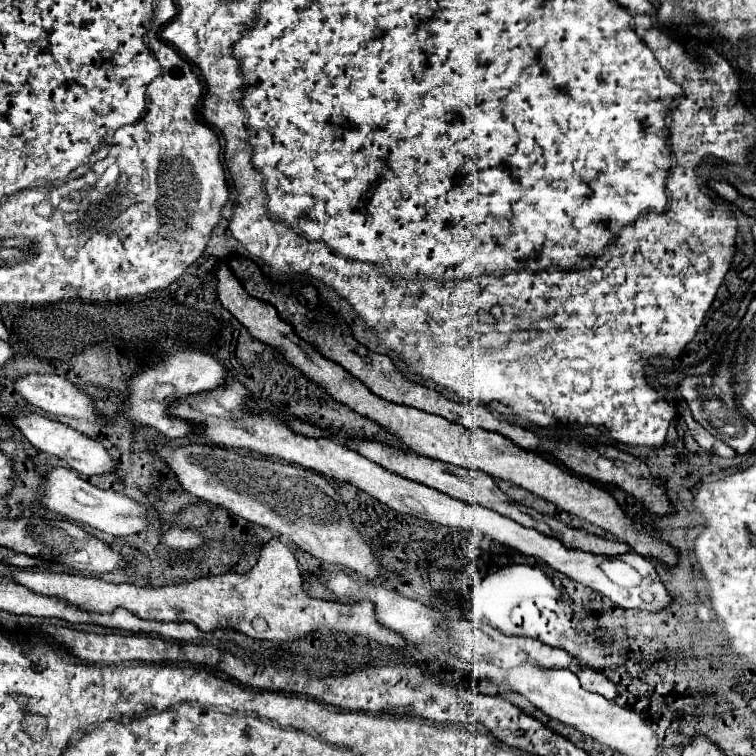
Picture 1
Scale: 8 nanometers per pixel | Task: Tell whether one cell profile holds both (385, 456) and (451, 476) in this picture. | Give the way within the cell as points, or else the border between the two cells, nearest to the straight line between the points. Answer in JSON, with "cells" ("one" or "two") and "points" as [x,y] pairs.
{"cells":"one","points":[[419,466],[446,478]]}

